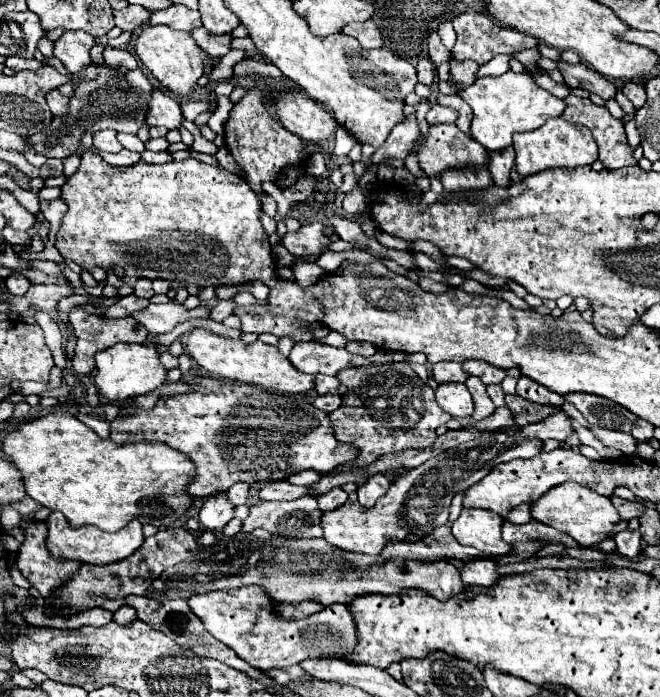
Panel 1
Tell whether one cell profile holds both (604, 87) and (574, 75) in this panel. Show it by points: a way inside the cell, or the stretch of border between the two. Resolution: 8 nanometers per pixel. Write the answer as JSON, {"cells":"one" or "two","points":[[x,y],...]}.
{"cells":"one","points":[[589,75]]}

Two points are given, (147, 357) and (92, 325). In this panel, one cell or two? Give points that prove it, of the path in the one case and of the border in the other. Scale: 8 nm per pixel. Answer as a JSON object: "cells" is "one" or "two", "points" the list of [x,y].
{"cells":"two","points":[[96,367],[94,357],[98,351],[106,350],[107,348],[110,348],[111,346],[114,346],[118,343],[147,344]]}

